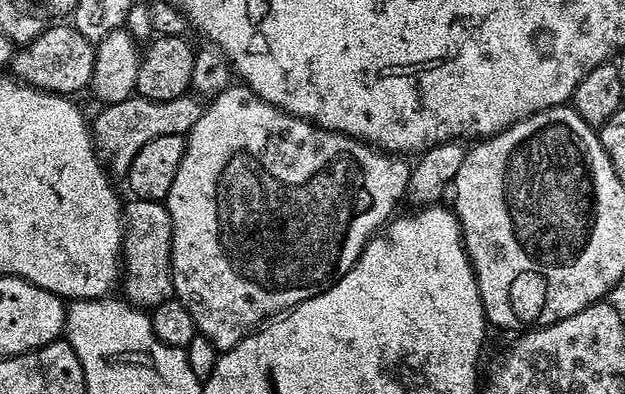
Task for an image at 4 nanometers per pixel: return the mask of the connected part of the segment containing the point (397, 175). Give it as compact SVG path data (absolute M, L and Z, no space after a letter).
M243 84L227 86L221 94L216 95L205 105L202 116L198 116L194 128L188 130L184 140L182 164L178 164L174 184L170 184L170 192L166 199L172 225L173 295L186 308L186 312L194 316L197 331L206 340L210 340L217 351L223 352L234 348L234 344L241 342L261 324L283 315L293 306L318 296L342 276L346 276L350 268L354 268L358 256L364 251L365 244L393 217L392 209L399 204L400 198L402 202L405 197L409 169L409 163L403 157L381 152L375 146L359 142L349 134L340 134L337 130L324 130L304 118L287 114L274 104L262 100L249 86Z

